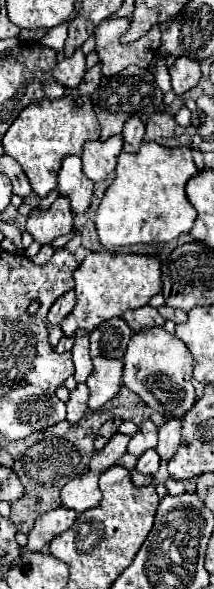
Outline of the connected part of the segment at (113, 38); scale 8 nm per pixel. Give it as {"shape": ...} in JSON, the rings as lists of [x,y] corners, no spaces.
{"shape":[[[107,18],[95,30],[95,42],[97,42],[95,50],[103,64],[105,76],[115,76],[121,70],[125,70],[129,64],[147,68],[157,54],[161,38],[157,26],[153,26],[145,38],[133,44],[121,44],[119,38],[125,34],[127,28],[129,28],[127,18]]]}

